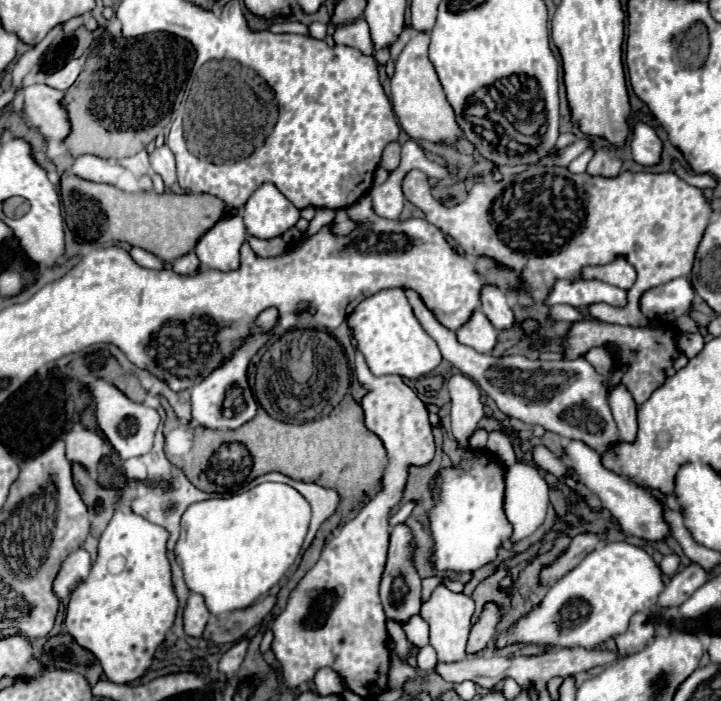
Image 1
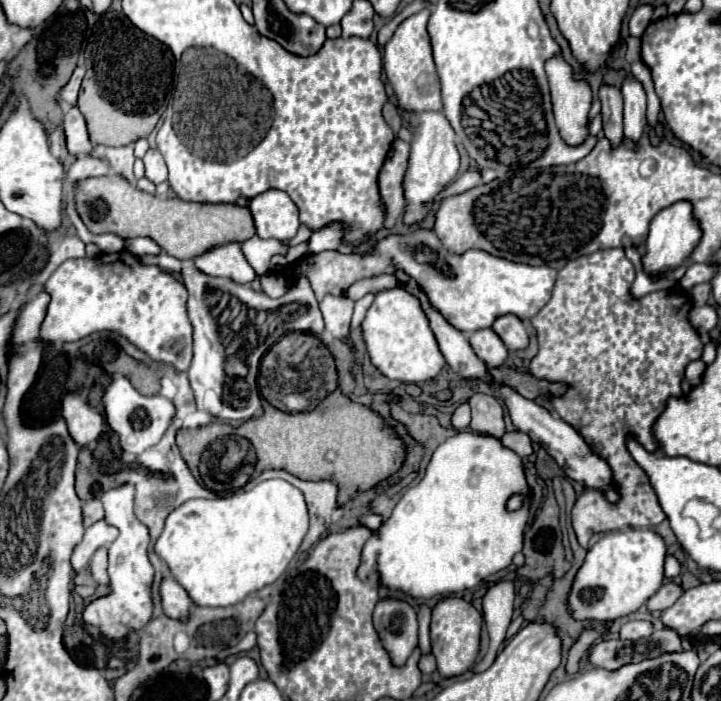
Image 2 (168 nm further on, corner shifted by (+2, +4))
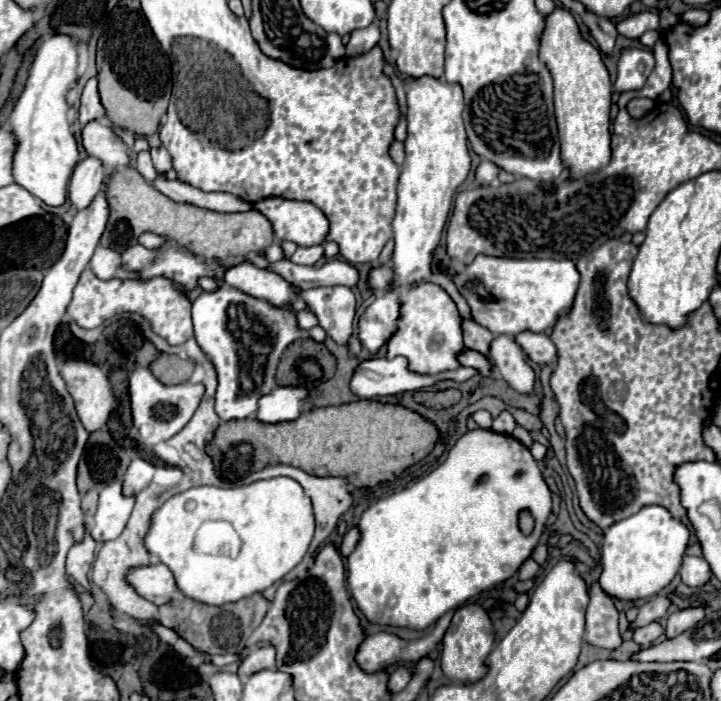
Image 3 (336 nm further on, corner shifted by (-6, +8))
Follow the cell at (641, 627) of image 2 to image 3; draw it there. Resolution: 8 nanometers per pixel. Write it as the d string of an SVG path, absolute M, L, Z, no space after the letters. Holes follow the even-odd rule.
M650 622L648 626L642 628L634 628L634 642L642 648L654 644L658 638L662 636L662 626L658 622Z

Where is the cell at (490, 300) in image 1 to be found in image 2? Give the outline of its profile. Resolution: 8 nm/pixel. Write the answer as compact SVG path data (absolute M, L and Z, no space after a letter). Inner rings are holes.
M502 316L502 320L496 320L492 328L502 338L508 350L518 352L528 348L528 334L522 320L514 320L514 316Z

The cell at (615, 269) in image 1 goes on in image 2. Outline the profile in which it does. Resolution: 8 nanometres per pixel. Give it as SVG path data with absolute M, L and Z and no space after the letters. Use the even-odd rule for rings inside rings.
M608 248L608 250L598 250L598 252L594 252L594 254L588 254L588 256L580 256L580 258L572 260L572 262L568 262L568 264L558 272L556 286L554 286L554 292L552 292L550 302L548 302L548 304L538 312L538 316L534 316L534 320L532 320L532 326L534 326L536 332L538 332L538 346L540 346L540 350L538 350L538 356L532 358L532 362L530 362L530 366L528 366L530 374L532 374L534 378L538 378L538 380L564 382L564 384L568 386L566 392L564 392L562 396L550 396L550 406L552 406L552 410L558 412L558 416L560 416L564 422L568 422L570 426L574 426L574 428L578 430L578 434L586 440L586 444L592 448L592 452L594 452L596 456L600 456L602 460L608 462L608 466L610 466L610 470L612 470L612 482L614 482L614 486L616 486L616 490L618 490L618 494L620 494L618 502L608 502L608 500L606 500L606 494L604 494L602 490L584 488L582 494L576 498L576 504L574 504L574 508L572 508L572 526L574 526L574 532L576 532L576 536L578 536L580 546L584 546L584 548L588 548L588 540L590 540L592 534L596 534L596 532L614 532L614 530L626 530L626 528L648 528L648 526L658 526L658 524L666 518L666 514L662 514L662 508L660 508L660 504L658 504L656 492L652 490L652 486L650 486L650 482L648 482L646 472L644 472L644 470L634 462L634 458L630 456L630 452L628 452L628 448L626 448L626 440L628 440L628 436L634 436L634 440L640 442L640 444L644 446L644 450L648 450L648 452L658 452L658 450L660 450L658 442L654 440L652 426L654 426L656 418L664 412L668 400L670 400L670 398L680 398L680 396L682 396L684 368L686 368L688 362L700 360L700 358L702 358L702 350L704 350L704 344L702 344L702 340L700 340L700 334L694 330L694 326L692 326L690 320L688 320L688 312L690 312L690 308L692 308L692 300L690 300L690 296L688 296L686 292L682 292L682 290L676 288L676 284L678 284L680 278L672 276L672 280L668 282L668 286L666 286L664 290L652 292L652 294L648 294L648 296L644 296L644 298L634 298L634 296L632 296L630 288L632 288L634 278L636 278L636 270L634 270L632 262L626 258L626 254L624 254L622 248Z

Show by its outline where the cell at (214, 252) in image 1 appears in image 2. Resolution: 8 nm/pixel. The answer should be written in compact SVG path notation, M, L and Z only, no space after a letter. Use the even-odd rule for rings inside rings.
M226 244L222 248L214 248L214 252L206 252L194 258L194 264L208 276L228 278L242 286L248 286L256 278L254 268L246 262L238 244Z

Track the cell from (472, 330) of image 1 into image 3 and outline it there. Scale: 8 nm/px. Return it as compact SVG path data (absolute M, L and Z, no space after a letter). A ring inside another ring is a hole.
M496 336L490 344L490 358L500 376L518 392L528 394L534 388L534 370L526 364L522 348L510 336Z

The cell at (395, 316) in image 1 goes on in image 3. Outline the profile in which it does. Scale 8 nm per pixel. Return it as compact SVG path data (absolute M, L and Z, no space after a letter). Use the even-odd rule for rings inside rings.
M422 282L402 292L402 312L398 318L396 332L392 332L390 340L386 342L386 358L404 356L412 372L440 374L460 366L456 354L464 348L462 344L464 342L462 342L458 308L438 284Z

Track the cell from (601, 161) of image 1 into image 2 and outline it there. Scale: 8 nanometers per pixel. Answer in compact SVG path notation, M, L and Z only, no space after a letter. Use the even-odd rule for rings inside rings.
M602 84L598 90L598 96L602 100L602 116L604 116L604 134L612 144L618 144L622 140L622 94L616 86Z

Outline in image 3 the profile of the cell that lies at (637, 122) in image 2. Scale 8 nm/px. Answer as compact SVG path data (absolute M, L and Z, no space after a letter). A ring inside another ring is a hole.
M638 48L624 50L618 60L618 76L614 82L614 90L618 94L642 90L652 70L654 70L652 50L638 50Z

